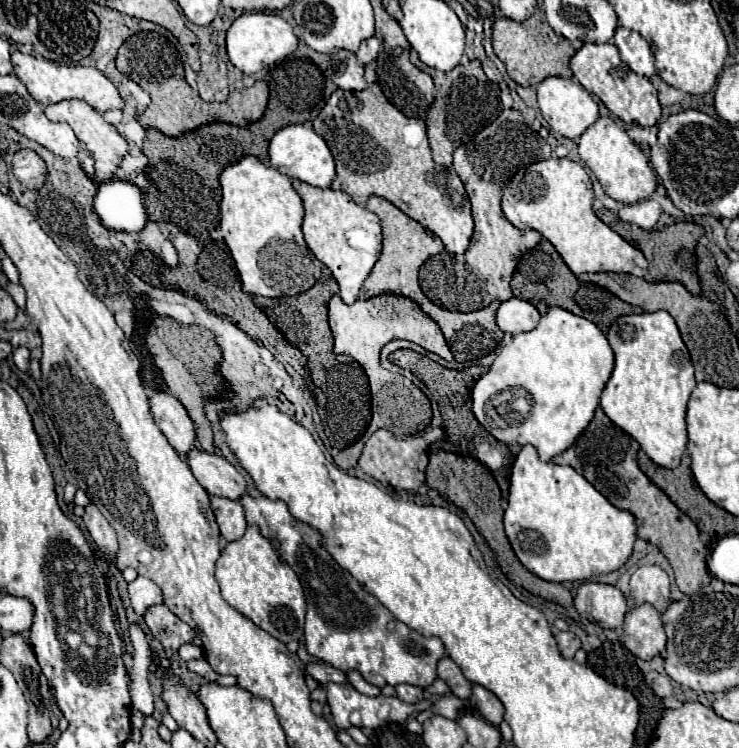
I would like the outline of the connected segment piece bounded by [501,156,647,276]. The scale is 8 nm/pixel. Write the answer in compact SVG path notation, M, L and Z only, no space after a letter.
M553 156L549 160L520 168L503 192L501 208L505 218L515 228L531 228L541 232L555 246L575 276L583 272L622 272L645 276L645 256L633 244L623 240L615 230L603 224L595 216L591 202L593 186L585 168L569 158Z

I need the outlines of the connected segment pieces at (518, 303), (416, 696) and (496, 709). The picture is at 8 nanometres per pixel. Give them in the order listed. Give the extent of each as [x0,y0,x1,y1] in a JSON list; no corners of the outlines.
[[497,298,541,334],[395,684,423,704],[471,684,505,726]]

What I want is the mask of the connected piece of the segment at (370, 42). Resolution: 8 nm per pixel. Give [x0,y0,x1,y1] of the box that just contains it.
[357,38,379,64]

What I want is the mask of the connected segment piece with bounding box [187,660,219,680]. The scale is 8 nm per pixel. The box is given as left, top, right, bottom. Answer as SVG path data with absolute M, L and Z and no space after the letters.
M191 660L191 662L187 662L189 664L189 670L193 670L193 672L197 672L197 674L201 674L203 678L207 678L207 680L217 680L219 678L219 674L207 664L207 660Z

